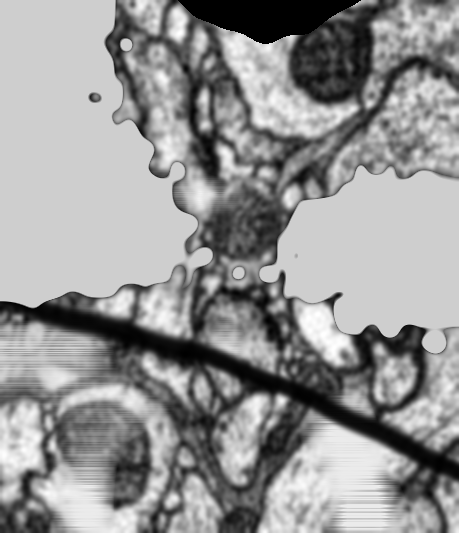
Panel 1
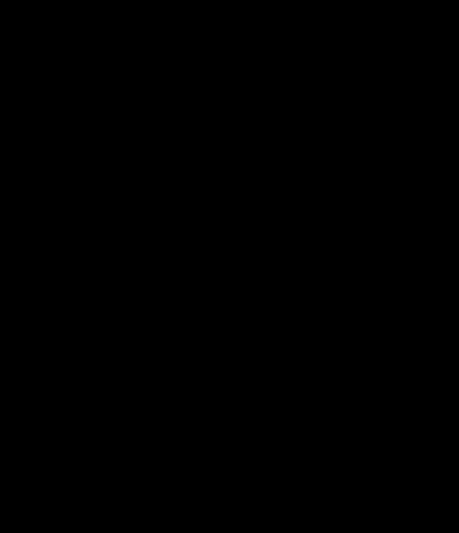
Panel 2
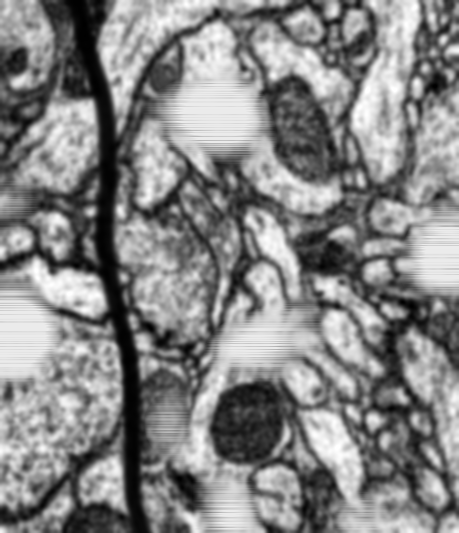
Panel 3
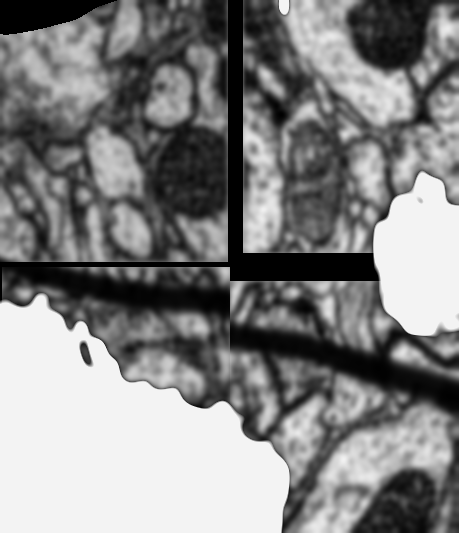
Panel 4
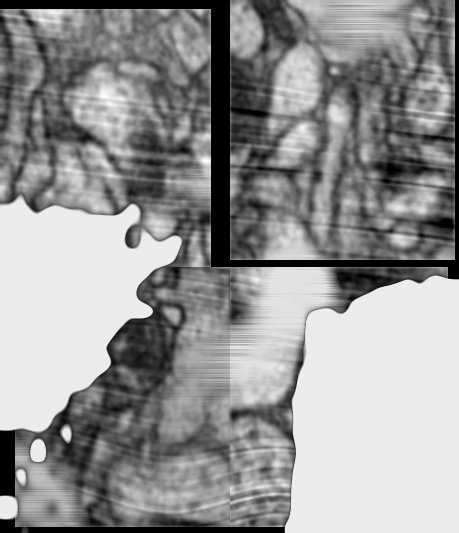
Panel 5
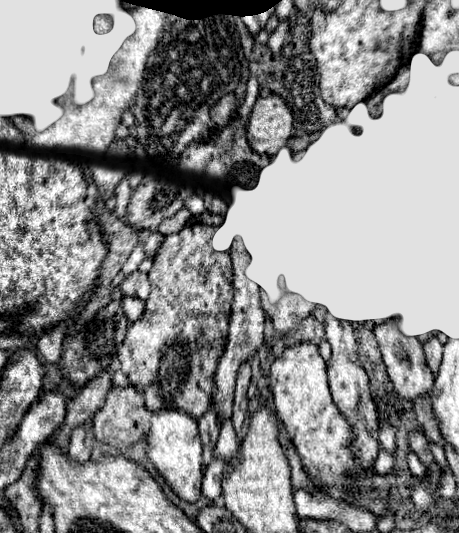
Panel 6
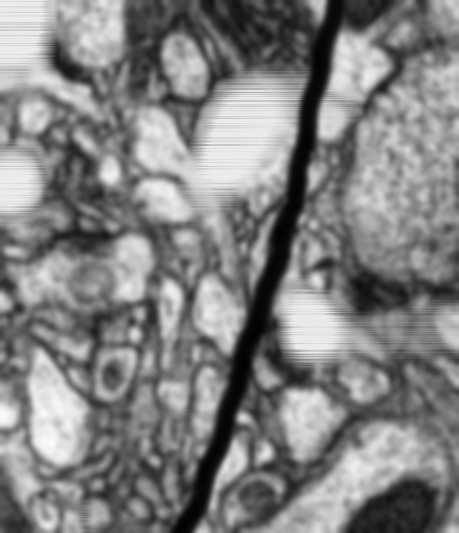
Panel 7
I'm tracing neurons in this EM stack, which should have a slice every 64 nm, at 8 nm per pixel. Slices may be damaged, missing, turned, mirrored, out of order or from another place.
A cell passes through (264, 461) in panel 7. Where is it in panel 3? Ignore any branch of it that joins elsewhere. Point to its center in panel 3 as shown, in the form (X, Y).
(199, 158)

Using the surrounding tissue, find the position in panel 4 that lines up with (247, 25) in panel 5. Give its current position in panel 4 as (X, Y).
(162, 100)

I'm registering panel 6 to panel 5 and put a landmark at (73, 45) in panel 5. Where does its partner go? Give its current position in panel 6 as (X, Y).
(293, 319)

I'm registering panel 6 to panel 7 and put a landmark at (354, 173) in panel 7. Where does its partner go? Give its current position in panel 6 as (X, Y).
(93, 225)

